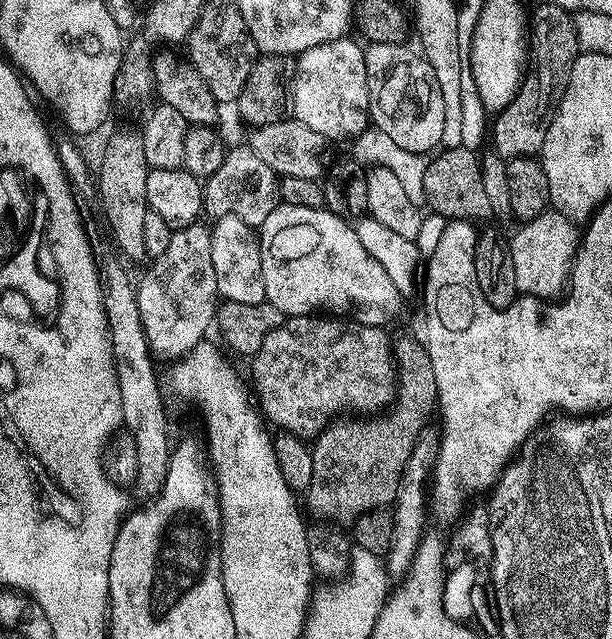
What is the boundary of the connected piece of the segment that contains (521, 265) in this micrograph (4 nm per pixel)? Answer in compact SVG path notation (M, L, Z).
M547 209L539 213L539 217L524 220L521 227L509 239L511 249L511 265L515 265L515 285L521 295L534 295L536 299L552 300L562 294L563 288L569 282L569 269L573 265L573 254L577 252L579 242L578 224L572 223L563 213Z

